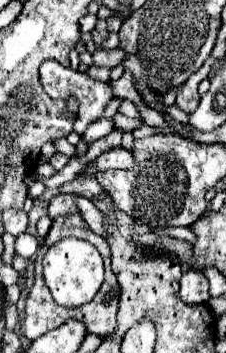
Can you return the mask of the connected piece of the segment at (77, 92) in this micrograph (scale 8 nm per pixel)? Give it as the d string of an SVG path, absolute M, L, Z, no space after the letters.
M49 59L39 69L41 85L47 95L73 97L79 103L79 113L75 121L75 131L85 133L85 129L103 117L107 103L113 99L113 91L109 83L101 83L91 79L87 73L75 71L71 67L63 67L61 63Z

